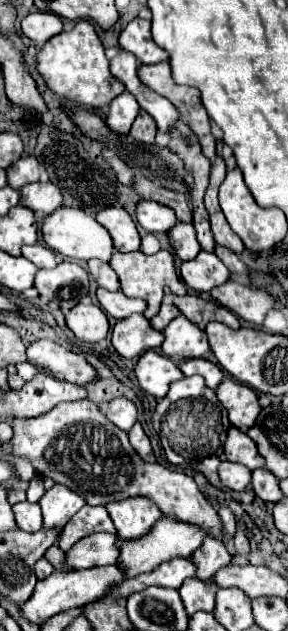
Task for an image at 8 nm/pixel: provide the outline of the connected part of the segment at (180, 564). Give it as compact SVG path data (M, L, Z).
M174 558L162 562L154 572L146 572L134 578L124 580L116 588L110 590L110 594L122 594L130 596L134 592L140 592L148 586L166 586L166 588L180 588L186 578L194 578L196 574L196 565L190 558Z

